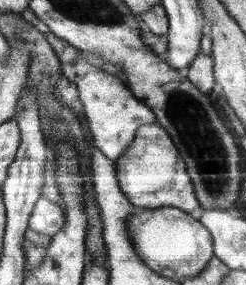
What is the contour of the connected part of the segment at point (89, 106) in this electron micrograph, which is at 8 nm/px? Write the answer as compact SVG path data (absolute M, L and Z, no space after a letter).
M51 32L45 37L59 59L63 76L77 86L94 144L101 153L115 162L119 156L123 156L128 151L129 144L135 139L137 128L141 125L156 123L155 111L137 99L132 90L125 86L124 82L119 81L118 77L113 77L105 73L103 69L93 67L91 63L81 59L67 41L56 37Z

